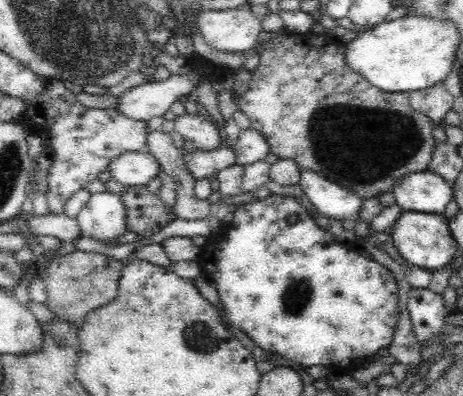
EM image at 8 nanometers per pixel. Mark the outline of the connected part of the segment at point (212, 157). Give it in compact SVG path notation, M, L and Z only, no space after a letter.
M219 146L213 151L203 151L197 147L190 152L182 151L183 160L187 170L193 178L203 179L216 174L218 171L236 164L236 155L231 147Z

